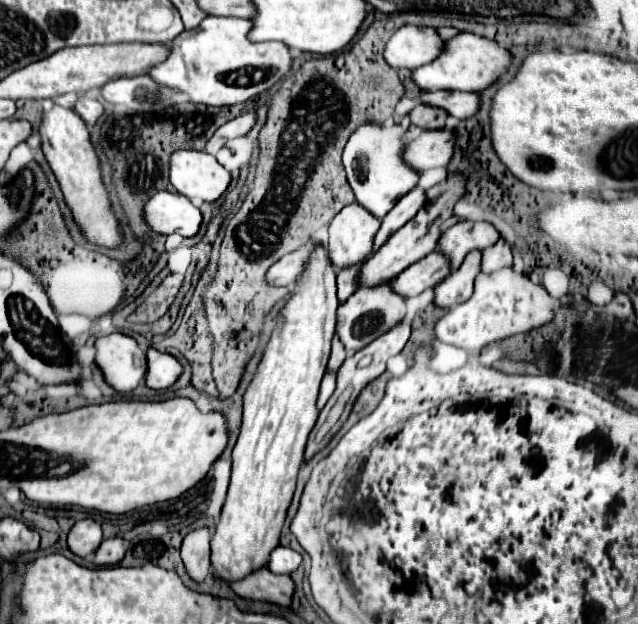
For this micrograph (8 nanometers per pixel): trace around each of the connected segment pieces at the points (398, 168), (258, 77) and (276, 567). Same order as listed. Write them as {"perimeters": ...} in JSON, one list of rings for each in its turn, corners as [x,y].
{"perimeters":[[[[368,120],[354,130],[342,152],[342,164],[348,176],[348,184],[356,194],[356,202],[378,218],[384,218],[404,194],[416,188],[420,180],[420,172],[408,166],[402,158],[406,146],[404,134],[406,130],[402,128],[402,124],[384,126],[374,120]]],[[[208,16],[198,30],[182,32],[172,40],[168,60],[156,66],[150,76],[160,86],[182,90],[194,104],[230,106],[246,102],[286,78],[294,60],[290,48],[282,42],[250,42],[250,30],[250,20]]],[[[278,546],[278,548],[272,552],[268,570],[272,570],[274,574],[292,574],[300,564],[302,564],[302,556],[300,556],[296,550]]]]}

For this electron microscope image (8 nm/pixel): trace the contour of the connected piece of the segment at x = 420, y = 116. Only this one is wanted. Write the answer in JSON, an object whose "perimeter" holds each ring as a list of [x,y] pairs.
{"perimeter":[[[418,104],[412,112],[410,112],[412,124],[426,128],[426,130],[440,130],[446,124],[448,112],[430,104]]]}

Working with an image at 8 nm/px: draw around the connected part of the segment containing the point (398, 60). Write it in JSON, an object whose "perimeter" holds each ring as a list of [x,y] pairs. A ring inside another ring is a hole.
{"perimeter":[[[408,24],[392,34],[386,44],[384,58],[392,68],[416,70],[430,64],[444,50],[444,40],[438,36],[436,28]]]}

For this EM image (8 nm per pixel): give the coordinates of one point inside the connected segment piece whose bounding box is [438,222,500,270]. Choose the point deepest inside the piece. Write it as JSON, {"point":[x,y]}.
{"point":[458,240]}

